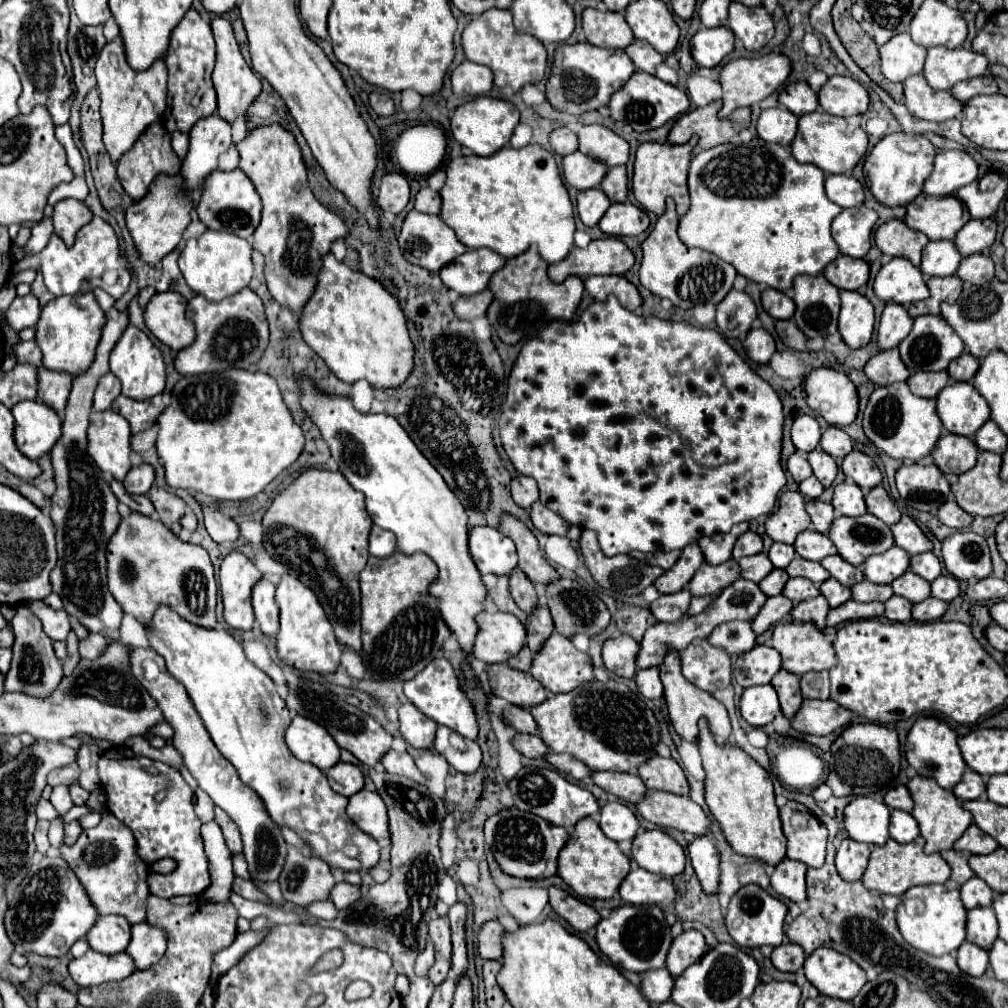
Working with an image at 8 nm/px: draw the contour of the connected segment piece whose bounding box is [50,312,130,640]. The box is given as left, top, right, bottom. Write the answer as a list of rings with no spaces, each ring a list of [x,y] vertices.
[[[120,312],[118,318],[106,316],[106,324],[102,328],[102,338],[96,348],[96,360],[90,370],[82,376],[74,378],[68,404],[62,414],[62,436],[52,448],[52,466],[56,492],[50,496],[52,508],[50,518],[56,528],[58,542],[58,564],[52,570],[50,582],[52,590],[64,600],[64,610],[78,618],[78,622],[88,630],[102,634],[108,640],[120,638],[120,622],[124,610],[114,600],[106,586],[106,542],[116,532],[120,514],[116,510],[118,500],[110,490],[110,484],[104,480],[100,468],[88,456],[88,424],[92,412],[92,396],[100,376],[104,376],[108,368],[108,356],[116,342],[120,340],[124,328],[130,324],[128,312]]]

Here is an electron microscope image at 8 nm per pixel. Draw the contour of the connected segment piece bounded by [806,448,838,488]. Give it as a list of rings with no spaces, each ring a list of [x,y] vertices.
[[[816,448],[806,456],[806,460],[810,462],[810,466],[814,470],[814,476],[824,484],[824,488],[832,486],[832,482],[836,478],[836,472],[838,472],[834,458],[830,454],[826,454],[822,448]]]

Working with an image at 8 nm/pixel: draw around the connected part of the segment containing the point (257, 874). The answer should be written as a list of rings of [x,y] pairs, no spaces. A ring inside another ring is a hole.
[[[130,646],[128,662],[130,662],[130,670],[136,676],[136,680],[156,700],[166,722],[174,728],[174,732],[176,732],[174,748],[182,754],[186,768],[196,778],[198,786],[216,802],[216,806],[220,806],[224,812],[228,812],[228,816],[238,824],[242,842],[244,842],[244,856],[246,856],[252,880],[262,880],[262,882],[278,880],[286,852],[288,852],[288,844],[284,842],[284,838],[280,834],[280,826],[274,824],[272,818],[268,818],[268,812],[264,812],[264,802],[260,800],[260,796],[256,796],[256,792],[252,792],[252,788],[248,788],[246,784],[240,784],[240,776],[236,776],[236,770],[232,768],[232,764],[228,764],[228,760],[224,760],[224,756],[220,756],[220,750],[212,744],[184,686],[180,682],[176,682],[172,678],[172,674],[166,670],[164,658],[160,654],[156,654],[152,648],[132,648]],[[144,660],[154,660],[160,666],[160,674],[154,680],[144,678],[144,670],[142,670]]]

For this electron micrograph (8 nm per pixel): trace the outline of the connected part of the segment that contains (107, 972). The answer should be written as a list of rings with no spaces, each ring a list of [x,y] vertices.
[[[88,950],[84,956],[74,958],[68,964],[68,972],[72,980],[82,986],[98,986],[104,982],[114,982],[114,980],[124,980],[124,976],[130,976],[134,972],[134,962],[128,954],[114,954],[106,956],[94,950]]]

